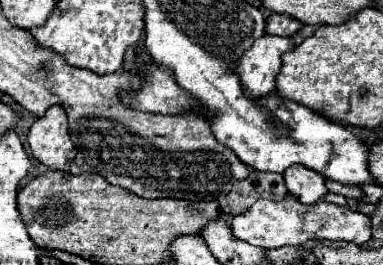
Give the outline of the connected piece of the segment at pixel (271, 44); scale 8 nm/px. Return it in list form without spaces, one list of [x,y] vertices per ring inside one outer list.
[[[263,34],[253,46],[237,60],[235,74],[241,80],[243,94],[251,100],[259,100],[269,94],[277,94],[275,78],[281,70],[281,54],[295,48],[293,38],[279,38]]]

